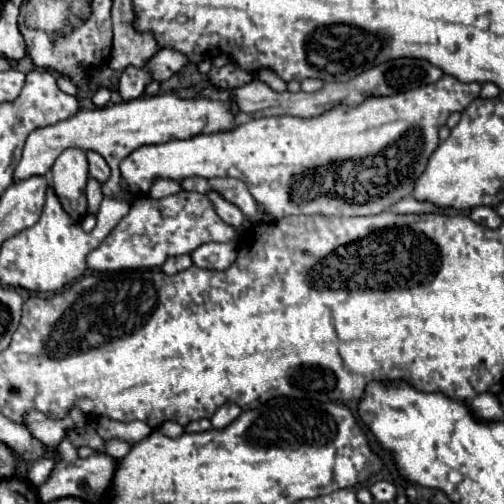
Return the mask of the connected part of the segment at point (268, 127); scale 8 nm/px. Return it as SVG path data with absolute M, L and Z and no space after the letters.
M442 76L438 82L420 86L402 94L368 98L366 102L348 108L338 106L316 118L268 116L240 124L234 130L194 136L192 140L170 140L138 148L120 162L120 174L136 196L148 194L158 178L182 180L190 176L216 178L230 176L246 182L256 202L276 220L294 214L326 214L326 216L368 216L388 210L394 202L412 194L414 182L424 172L428 156L438 146L438 128L446 124L452 112L462 112L480 96L480 84L462 84L452 76Z

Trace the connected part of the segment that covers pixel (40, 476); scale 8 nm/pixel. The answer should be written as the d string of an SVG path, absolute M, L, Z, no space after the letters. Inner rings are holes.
M42 460L42 462L32 464L32 466L30 466L30 482L32 482L34 486L44 484L44 480L48 480L52 468L54 468L54 462L50 462L50 460Z

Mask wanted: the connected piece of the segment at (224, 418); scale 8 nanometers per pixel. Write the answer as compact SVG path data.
M228 402L228 404L224 404L224 406L220 406L216 412L214 412L214 416L212 416L212 426L214 428L226 428L232 420L236 420L238 416L240 416L240 406L238 404L234 404L234 402Z

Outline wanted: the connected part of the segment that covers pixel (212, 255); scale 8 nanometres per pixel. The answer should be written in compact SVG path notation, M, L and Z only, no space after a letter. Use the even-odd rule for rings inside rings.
M208 242L196 248L190 256L198 268L226 270L236 260L236 242Z

